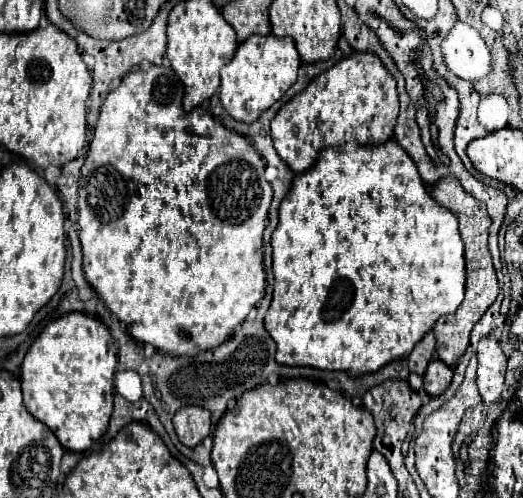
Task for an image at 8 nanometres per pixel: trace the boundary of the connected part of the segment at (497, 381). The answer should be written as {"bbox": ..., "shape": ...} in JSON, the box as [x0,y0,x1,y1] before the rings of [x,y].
{"bbox":[475,335,507,403],"shape":[[[485,335],[475,345],[475,355],[479,361],[477,367],[477,383],[479,393],[485,403],[495,403],[501,397],[503,381],[505,381],[505,369],[507,369],[507,357],[499,347],[499,341],[491,335]]]}

